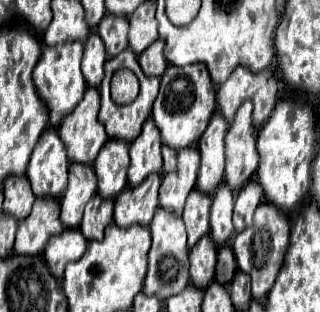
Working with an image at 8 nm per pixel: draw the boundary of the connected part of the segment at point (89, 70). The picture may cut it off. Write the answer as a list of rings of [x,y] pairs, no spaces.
[[[92,32],[84,44],[84,58],[82,58],[82,74],[88,86],[100,86],[104,78],[104,62],[106,62],[104,42],[96,32]]]

